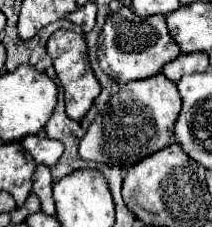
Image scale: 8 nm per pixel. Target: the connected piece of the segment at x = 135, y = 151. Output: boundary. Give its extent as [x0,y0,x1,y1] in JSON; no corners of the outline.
[79,73,181,169]

